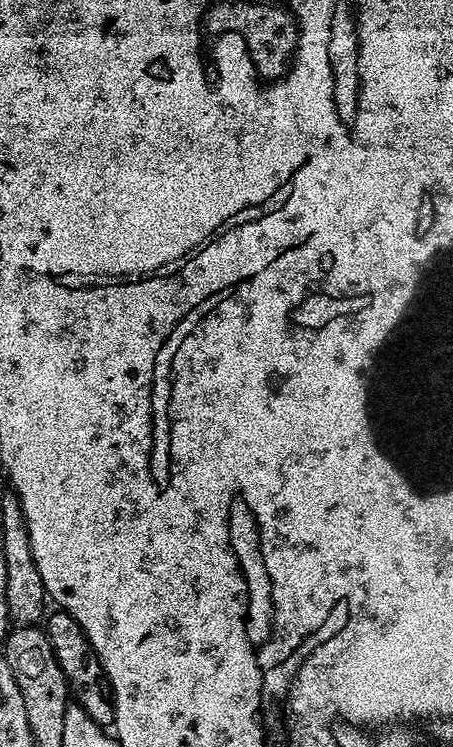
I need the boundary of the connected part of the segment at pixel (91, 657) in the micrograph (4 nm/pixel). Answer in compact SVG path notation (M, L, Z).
M52 610L47 613L42 627L50 638L50 646L54 650L54 658L58 658L58 666L62 670L62 674L68 679L68 687L75 703L80 704L82 710L86 710L86 714L90 714L90 718L94 718L94 722L98 722L105 730L111 729L116 722L116 707L110 699L110 689L104 679L104 668L100 665L100 660L96 656L95 650L90 646L82 626L78 626L78 622L70 613Z

